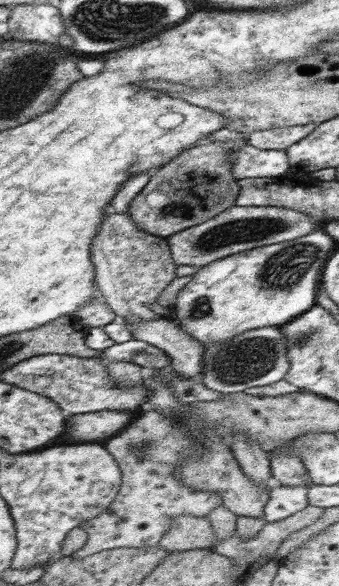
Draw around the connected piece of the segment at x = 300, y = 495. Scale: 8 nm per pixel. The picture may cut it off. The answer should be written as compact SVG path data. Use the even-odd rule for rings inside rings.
M273 482L269 500L264 507L264 519L267 524L281 523L305 508L308 505L308 491L307 486L285 486Z

